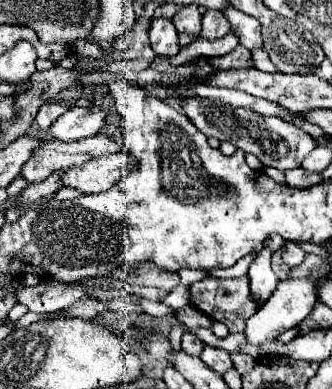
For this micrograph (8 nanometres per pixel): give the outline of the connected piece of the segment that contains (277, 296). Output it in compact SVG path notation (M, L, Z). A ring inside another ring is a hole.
M288 279L288 281L280 281L276 291L272 293L272 297L246 321L246 343L248 345L264 345L272 339L276 339L280 333L296 327L302 319L308 317L308 313L312 311L314 303L316 303L316 281L314 279Z

